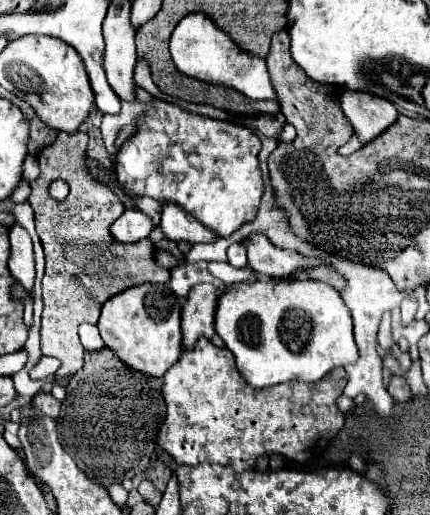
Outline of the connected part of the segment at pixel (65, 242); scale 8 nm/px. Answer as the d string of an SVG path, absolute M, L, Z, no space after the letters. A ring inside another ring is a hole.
M59 133L57 141L49 147L45 147L37 161L41 167L41 175L35 183L31 183L31 197L29 203L35 213L35 229L41 239L43 251L45 251L45 275L43 275L43 315L41 315L41 351L43 355L51 355L61 361L61 367L53 375L55 379L69 377L81 369L83 363L83 345L79 341L77 329L83 321L97 321L103 303L113 297L115 293L121 293L123 289L141 285L141 283L167 283L171 273L153 261L153 249L155 245L149 239L137 241L137 243L117 243L113 241L109 233L109 225L125 211L121 199L105 185L95 181L87 169L87 133ZM63 179L69 183L71 191L65 201L53 201L47 193L47 187L51 181Z

